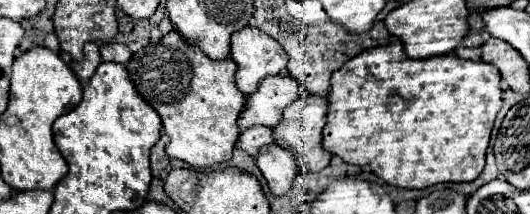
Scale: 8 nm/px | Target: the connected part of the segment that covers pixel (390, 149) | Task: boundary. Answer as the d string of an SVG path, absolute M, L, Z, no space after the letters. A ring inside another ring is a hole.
M388 44L388 46L376 46L370 50L360 52L358 56L350 58L340 70L332 74L330 80L330 92L328 92L328 122L324 126L324 148L330 154L340 156L346 164L356 166L370 166L370 170L382 178L384 182L398 186L398 188L428 188L442 182L470 182L478 178L478 174L484 168L484 156L490 140L490 132L494 126L494 118L498 110L502 108L502 86L500 86L500 74L496 66L490 66L486 62L472 62L458 56L434 56L426 60L412 60L406 56L404 48L400 44Z

